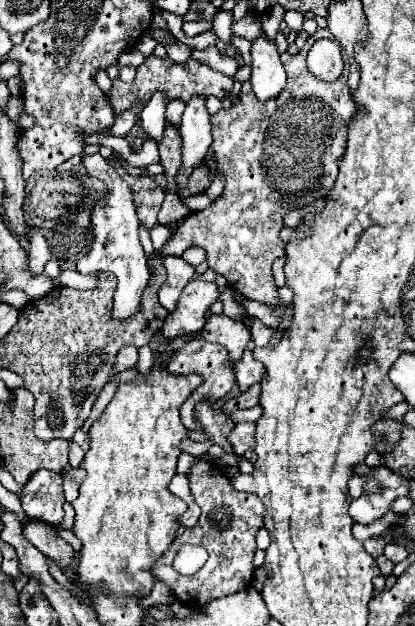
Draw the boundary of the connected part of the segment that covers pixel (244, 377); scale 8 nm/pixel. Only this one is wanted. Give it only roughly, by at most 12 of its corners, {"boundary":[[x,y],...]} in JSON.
{"boundary":[[250,351],[234,363],[240,391],[248,391],[264,377]]}

